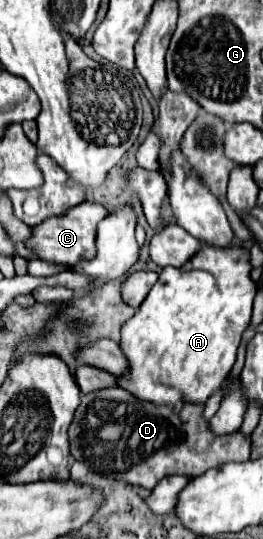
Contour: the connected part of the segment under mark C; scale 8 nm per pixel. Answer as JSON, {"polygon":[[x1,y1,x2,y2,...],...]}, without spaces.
{"polygon":[[82,202,74,208,70,208,60,218,48,218,44,224,32,228,32,238,28,240,28,246,38,252,38,256,52,264,62,266,74,266,78,260,86,258,92,260,96,256,96,228,98,222,104,220,110,214,108,208,104,208,98,202]]}

